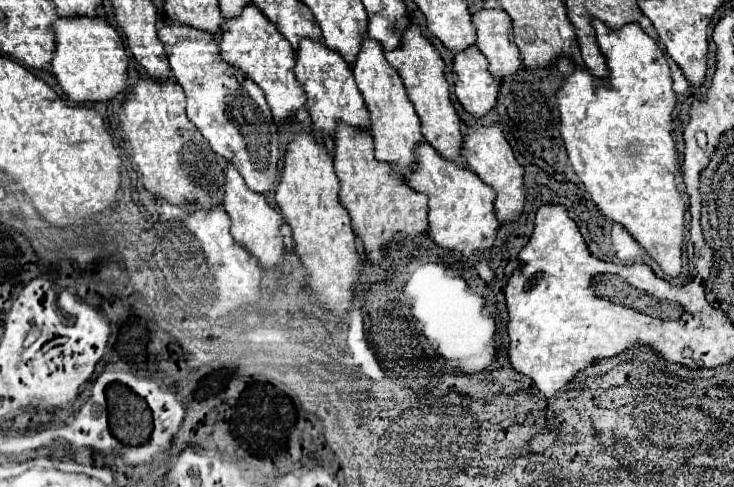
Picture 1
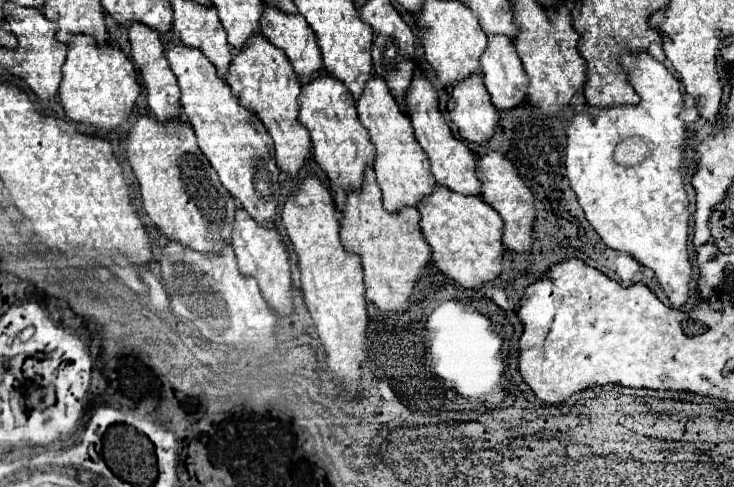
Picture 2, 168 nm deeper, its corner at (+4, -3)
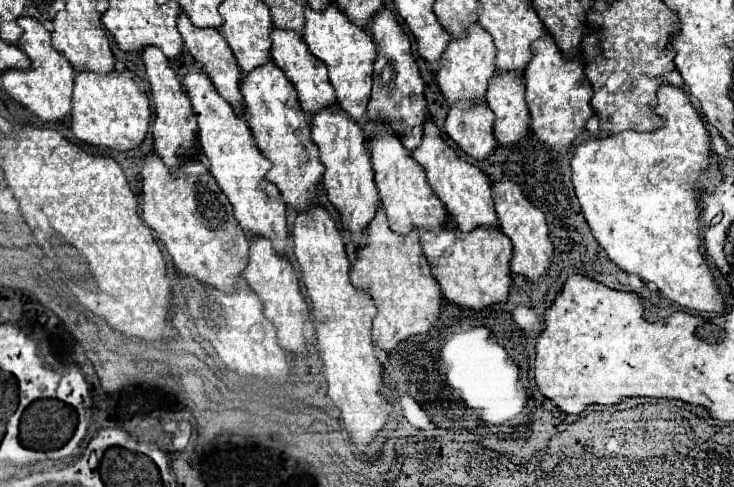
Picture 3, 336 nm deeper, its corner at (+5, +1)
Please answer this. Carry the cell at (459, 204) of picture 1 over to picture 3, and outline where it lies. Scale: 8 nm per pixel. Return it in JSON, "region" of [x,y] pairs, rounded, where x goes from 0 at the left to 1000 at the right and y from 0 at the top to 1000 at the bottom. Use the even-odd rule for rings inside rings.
{"region":[[[608,462],[599,478],[578,474],[572,478],[572,503],[589,552],[589,569],[599,581],[605,610],[640,639],[657,639],[676,622],[689,622],[698,589],[695,532],[698,499],[684,478],[684,470],[646,470],[629,478],[616,462]]]}

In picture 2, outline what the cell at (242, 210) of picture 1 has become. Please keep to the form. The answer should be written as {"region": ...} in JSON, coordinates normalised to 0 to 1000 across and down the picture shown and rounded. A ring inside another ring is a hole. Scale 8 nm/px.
{"region":[[[323,425],[315,503],[317,503],[317,515],[323,520],[323,540],[326,540],[328,561],[350,573],[361,618],[380,643],[396,643],[399,618],[396,618],[394,520],[383,495],[383,483],[377,478],[377,470],[366,466],[366,462],[353,462],[331,425]]]}

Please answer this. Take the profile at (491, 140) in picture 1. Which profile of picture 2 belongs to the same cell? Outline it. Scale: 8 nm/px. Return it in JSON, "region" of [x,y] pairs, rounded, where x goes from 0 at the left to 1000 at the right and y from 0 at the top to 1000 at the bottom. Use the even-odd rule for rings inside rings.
{"region":[[[663,314],[650,326],[650,363],[655,372],[655,400],[658,409],[683,441],[685,450],[685,503],[696,515],[718,515],[726,499],[726,446],[729,446],[729,421],[726,421],[726,396],[715,380],[715,372],[707,363],[702,339],[691,331],[683,314]]]}

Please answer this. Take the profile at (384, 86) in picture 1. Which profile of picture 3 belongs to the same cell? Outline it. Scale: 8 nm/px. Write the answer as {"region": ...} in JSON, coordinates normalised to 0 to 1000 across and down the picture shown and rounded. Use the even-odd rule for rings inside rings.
{"region":[[[520,253],[512,257],[512,269],[515,277],[507,290],[501,290],[504,294],[501,306],[504,306],[507,339],[510,339],[512,388],[515,388],[520,425],[529,441],[531,470],[545,483],[556,483],[561,470],[578,470],[578,474],[591,474],[591,478],[602,474],[602,466],[608,462],[610,437],[602,413],[591,400],[591,392],[580,376],[578,347],[572,347],[572,339],[561,331],[548,290],[537,273],[529,273],[529,265]]]}

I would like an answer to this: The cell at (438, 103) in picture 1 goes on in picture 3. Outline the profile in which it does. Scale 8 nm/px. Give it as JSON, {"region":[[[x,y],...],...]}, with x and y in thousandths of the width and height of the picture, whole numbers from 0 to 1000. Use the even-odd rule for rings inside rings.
{"region":[[[583,244],[578,257],[578,285],[575,298],[564,310],[564,331],[580,351],[580,372],[586,384],[591,384],[591,396],[597,409],[605,417],[608,433],[616,446],[616,458],[621,470],[638,478],[651,466],[662,470],[676,470],[678,466],[678,446],[673,433],[673,413],[668,396],[668,372],[665,363],[638,331],[627,326],[599,281],[597,261]]]}

